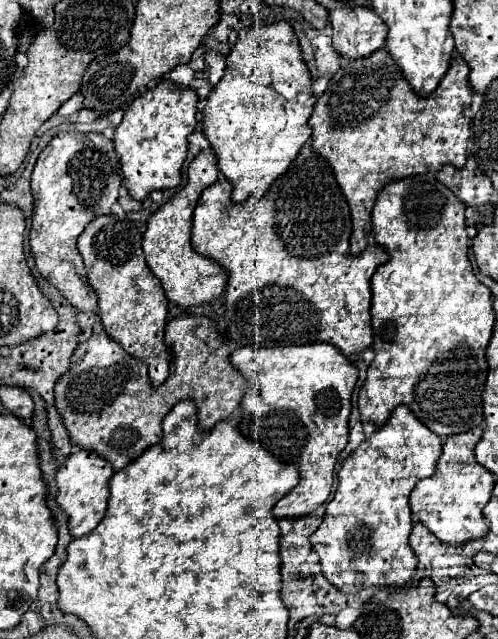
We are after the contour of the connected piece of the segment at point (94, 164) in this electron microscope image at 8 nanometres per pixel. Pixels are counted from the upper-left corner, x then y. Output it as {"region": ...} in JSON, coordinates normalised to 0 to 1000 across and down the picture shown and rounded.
{"region":[[[114,207],[78,241],[66,263],[62,297],[70,332],[58,363],[62,397],[70,401],[78,426],[163,488],[187,488],[197,468],[175,438],[175,423],[155,391],[155,372],[191,338],[223,335],[223,322],[239,307],[239,291],[235,238],[227,222],[199,207]]]}

